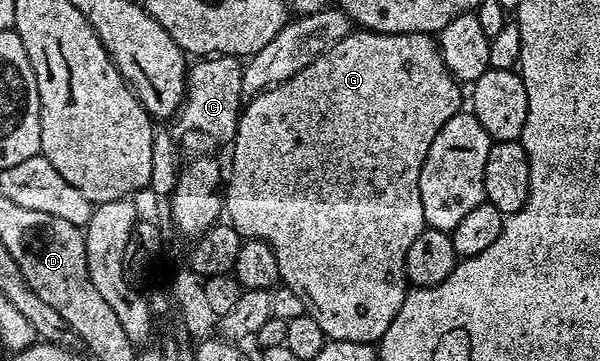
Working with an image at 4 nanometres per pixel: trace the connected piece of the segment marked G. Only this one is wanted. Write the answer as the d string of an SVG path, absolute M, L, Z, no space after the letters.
M356 29L353 30L351 35L348 35L342 41L338 41L338 45L334 45L334 49L322 53L322 57L318 57L318 61L314 61L309 67L302 69L302 73L290 77L285 83L277 83L269 86L267 89L261 90L259 93L253 94L256 96L252 100L249 98L243 104L243 111L240 112L240 123L237 125L236 139L230 144L230 150L232 150L232 172L229 175L227 172L226 186L222 191L223 214L226 216L227 222L231 223L232 227L244 239L261 239L272 246L274 249L274 257L278 257L280 283L283 286L294 289L294 293L298 293L308 302L306 314L314 317L314 321L318 321L318 326L322 328L322 333L329 340L337 339L338 341L354 341L355 343L371 343L373 345L379 344L380 338L386 333L386 329L390 329L390 321L394 321L398 309L402 309L405 294L410 287L404 274L406 253L410 253L410 245L414 245L414 241L426 229L424 214L422 213L422 197L420 196L422 165L426 161L426 153L430 153L430 145L434 145L434 137L438 137L438 129L442 129L442 125L446 125L446 121L450 121L450 117L454 117L461 111L460 90L462 90L461 84L446 69L446 65L442 61L439 42L431 34L398 33L397 35L377 35L374 31Z

